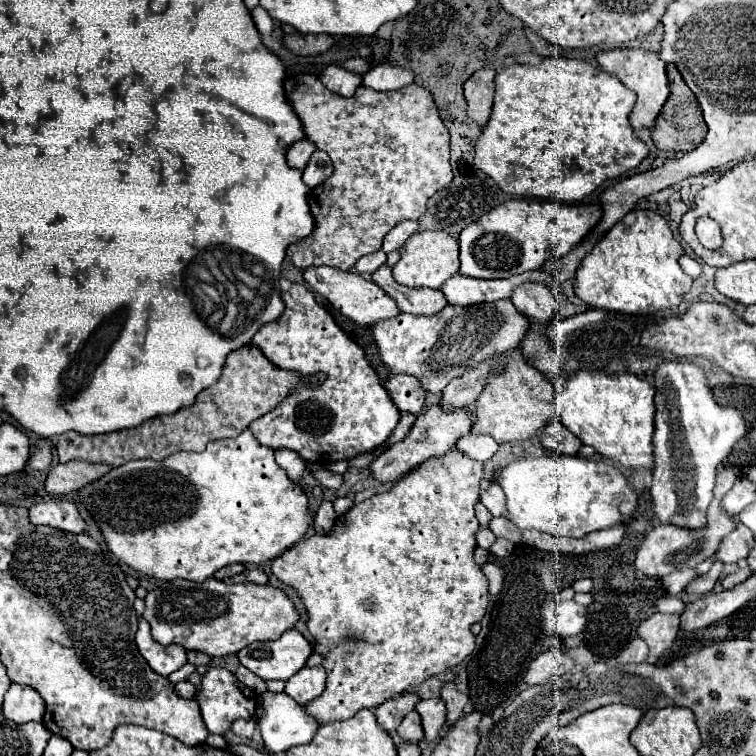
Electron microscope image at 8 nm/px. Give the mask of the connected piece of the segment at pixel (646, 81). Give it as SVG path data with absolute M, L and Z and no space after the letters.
M615 49L607 53L599 53L597 61L603 71L615 75L627 89L637 93L637 103L631 113L631 125L635 133L641 131L651 131L655 127L655 119L659 117L667 97L669 97L669 81L667 81L667 71L665 71L665 61L659 59L659 55L643 49Z

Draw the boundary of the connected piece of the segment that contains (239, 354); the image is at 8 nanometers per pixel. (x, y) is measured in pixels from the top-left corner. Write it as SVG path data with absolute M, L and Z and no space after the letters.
M243 345L241 349L229 353L217 383L201 391L191 407L185 407L173 415L153 417L133 429L119 429L103 435L81 435L77 431L67 431L59 435L55 449L61 463L87 461L107 463L111 467L125 465L131 459L165 459L179 451L203 451L209 441L237 437L251 421L259 419L269 409L275 409L299 387L317 387L323 381L325 373L303 377L301 373L279 369L277 365L271 365L255 345Z

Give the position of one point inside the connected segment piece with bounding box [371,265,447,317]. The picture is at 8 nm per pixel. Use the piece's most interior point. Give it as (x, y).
(416, 300)

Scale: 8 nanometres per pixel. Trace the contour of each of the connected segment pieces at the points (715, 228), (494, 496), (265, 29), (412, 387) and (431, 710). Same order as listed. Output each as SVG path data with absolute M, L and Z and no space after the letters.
M708 217L700 218L697 223L697 237L703 241L705 247L717 249L721 245L721 231L719 225Z
M493 483L485 491L481 491L481 503L491 511L493 517L505 517L505 495L499 483Z
M255 7L251 11L251 15L253 15L253 21L255 21L261 35L271 35L273 33L273 17L263 7Z
M389 375L385 389L399 411L409 411L415 415L421 413L425 405L425 391L419 387L417 379L409 375Z
M421 699L417 703L417 711L423 719L423 729L425 729L425 741L433 745L439 737L439 731L443 729L447 721L447 709L443 699Z

